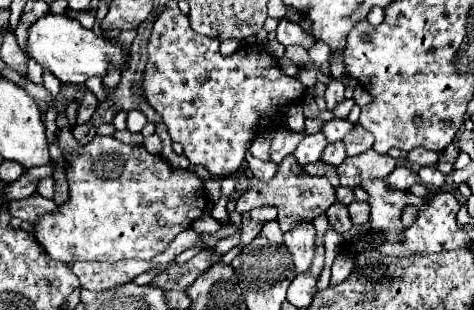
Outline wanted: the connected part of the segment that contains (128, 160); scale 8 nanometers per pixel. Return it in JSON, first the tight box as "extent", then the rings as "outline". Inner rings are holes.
{"extent":[34,136,206,264],"outline":[[[94,136],[90,144],[82,144],[72,140],[64,146],[64,158],[68,160],[66,180],[70,198],[58,206],[54,212],[40,216],[34,222],[34,238],[46,250],[46,254],[54,260],[62,260],[66,264],[82,262],[118,262],[126,258],[150,260],[162,248],[166,248],[182,230],[190,228],[196,218],[202,216],[206,206],[206,190],[204,182],[188,172],[174,170],[160,156],[148,154],[142,146],[128,146],[124,142],[114,140],[112,136]]]}

